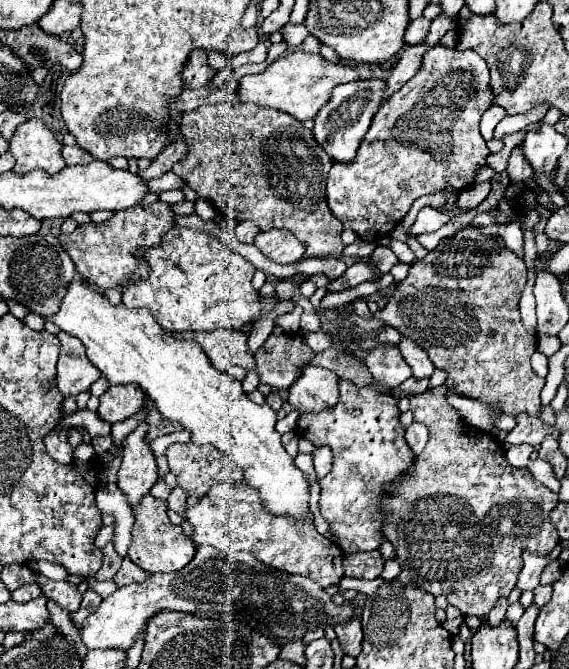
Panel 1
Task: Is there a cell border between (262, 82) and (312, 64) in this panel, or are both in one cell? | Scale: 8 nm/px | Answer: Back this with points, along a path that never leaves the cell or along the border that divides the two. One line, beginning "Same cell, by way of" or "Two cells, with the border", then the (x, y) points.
Same cell, by way of (286, 75)

